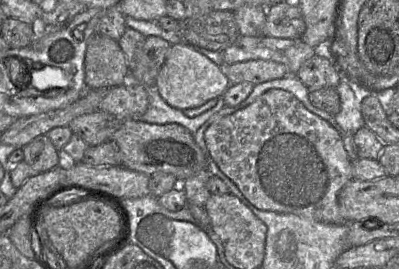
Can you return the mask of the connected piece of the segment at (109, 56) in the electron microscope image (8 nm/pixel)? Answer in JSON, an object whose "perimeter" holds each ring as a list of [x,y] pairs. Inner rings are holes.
{"perimeter":[[[101,33],[88,40],[84,69],[88,88],[113,87],[128,82],[129,68],[121,47]]]}

